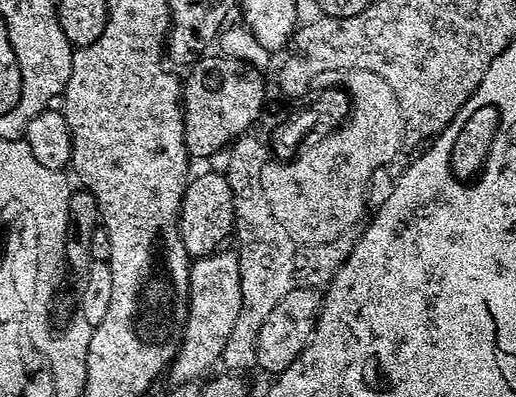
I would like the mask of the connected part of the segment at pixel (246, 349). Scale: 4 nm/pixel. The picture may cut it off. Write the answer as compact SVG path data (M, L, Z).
M247 132L231 142L225 158L224 173L234 197L236 239L238 238L236 253L240 268L240 313L236 316L232 332L228 332L228 344L224 344L220 362L230 372L253 371L258 364L258 333L264 320L268 320L272 308L276 308L276 304L280 304L280 300L284 300L288 292L296 292L300 288L322 288L329 284L344 260L348 260L355 239L347 236L328 244L309 246L300 244L300 240L287 232L284 224L280 224L276 216L272 216L268 196L264 196L261 177L255 171L254 174L250 171L250 162L261 164L272 158L267 143L263 139L261 142L254 132Z

